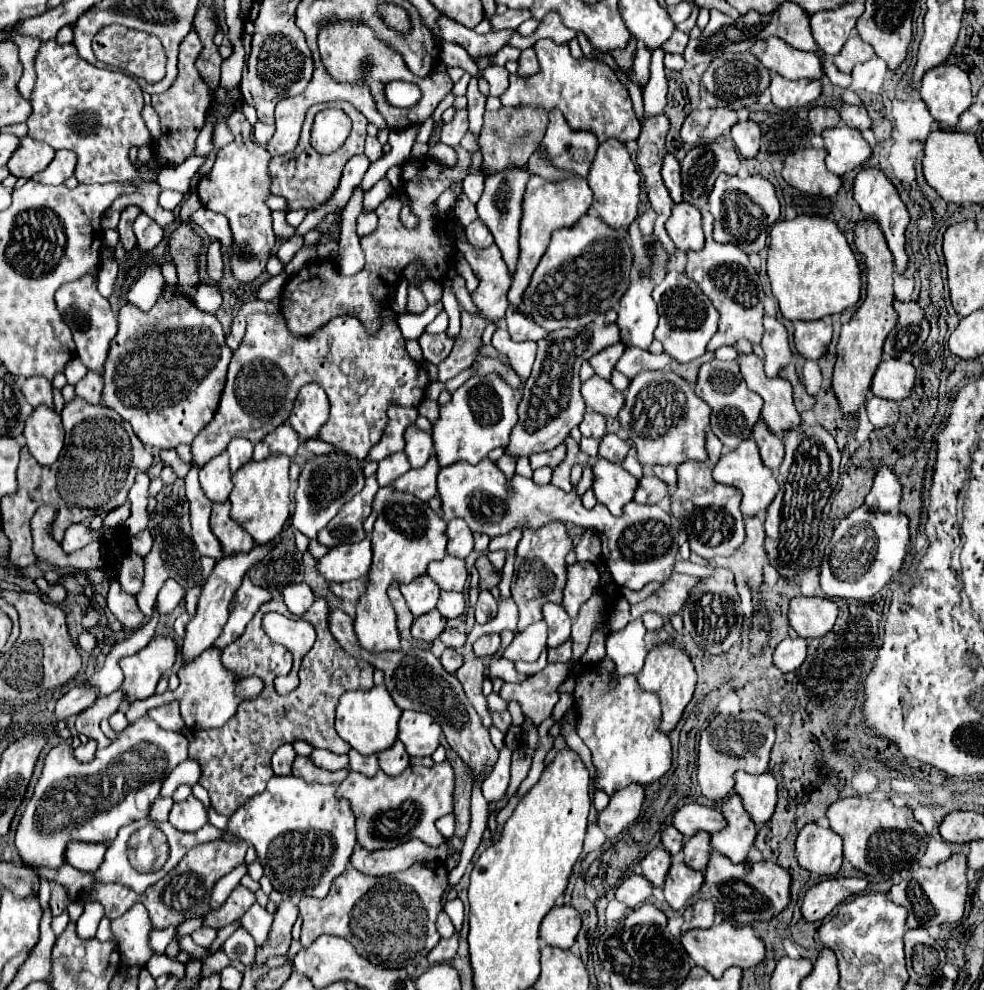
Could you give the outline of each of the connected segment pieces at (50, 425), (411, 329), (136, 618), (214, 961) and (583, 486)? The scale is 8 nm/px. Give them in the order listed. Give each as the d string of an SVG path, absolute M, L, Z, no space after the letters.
M38 406L26 420L24 438L36 462L40 466L50 466L64 448L64 428L60 416L48 406Z
M434 304L434 306L428 306L428 310L422 312L422 314L402 314L402 316L398 316L398 326L402 330L402 336L406 340L418 340L420 334L424 334L426 326L438 316L440 310L442 310L442 304Z
M118 574L108 578L110 590L108 590L108 608L112 610L112 614L124 624L124 630L134 630L142 624L144 614L140 612L138 604L136 604L136 596L128 594L122 590L120 582L118 582Z
M218 950L216 954L212 954L208 960L204 960L204 964L202 964L202 974L206 974L206 972L220 972L222 968L226 968L226 966L236 966L240 972L244 972L246 970L246 966L242 966L242 962L238 962L238 960L230 960L226 954L224 954L224 950Z
M587 466L583 470L582 477L580 478L580 482L578 482L578 484L576 484L576 488L574 488L578 496L582 496L582 494L584 494L584 492L586 492L588 488L592 487L594 481L593 477L594 475L591 466Z

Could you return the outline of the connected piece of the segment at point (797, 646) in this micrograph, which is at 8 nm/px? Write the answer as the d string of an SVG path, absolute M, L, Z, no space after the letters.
M788 636L784 638L776 648L774 648L774 654L772 654L772 662L778 670L782 670L784 674L786 672L794 672L800 668L800 664L806 660L806 640L804 638L798 638L798 636Z

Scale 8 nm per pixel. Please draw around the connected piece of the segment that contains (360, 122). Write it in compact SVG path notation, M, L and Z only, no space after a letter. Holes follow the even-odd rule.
M335 101L332 104L316 104L316 106L310 106L308 114L306 114L306 120L304 120L304 126L302 126L302 134L300 134L300 142L296 146L296 150L292 150L290 154L284 154L284 156L274 156L268 164L268 172L270 172L270 192L276 194L276 196L284 196L286 202L288 202L288 210L314 210L318 208L320 204L328 202L340 182L340 176L342 176L342 168L344 164L356 156L356 154L362 154L364 152L364 140L366 140L366 126L368 126L368 120L356 110L352 108L352 104L346 101ZM326 106L338 106L342 108L350 118L352 118L352 134L350 138L344 142L344 146L330 154L330 156L320 156L312 146L310 146L310 128L312 128L312 122L314 122L314 116L316 112L324 110Z

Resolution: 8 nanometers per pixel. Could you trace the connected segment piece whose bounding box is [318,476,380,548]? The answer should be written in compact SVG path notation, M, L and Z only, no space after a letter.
M376 476L366 478L366 486L362 488L362 492L356 494L352 502L346 502L340 514L336 514L336 518L332 518L328 526L320 530L318 542L328 548L334 548L338 544L354 544L354 542L364 540L366 538L364 520L372 512L372 502L374 502L378 488L380 486L376 482Z

